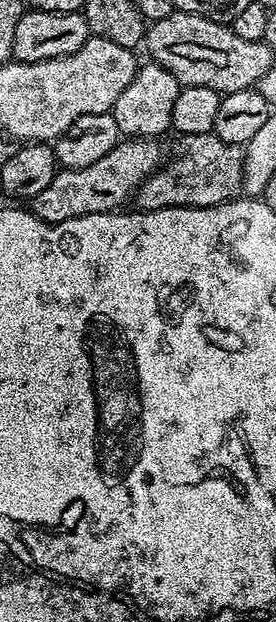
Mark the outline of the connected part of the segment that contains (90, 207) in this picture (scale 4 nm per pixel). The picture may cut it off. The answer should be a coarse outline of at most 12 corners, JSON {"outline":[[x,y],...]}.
{"outline":[[127,137],[80,171],[56,170],[29,200],[46,223],[105,215],[154,171],[163,151]]}

